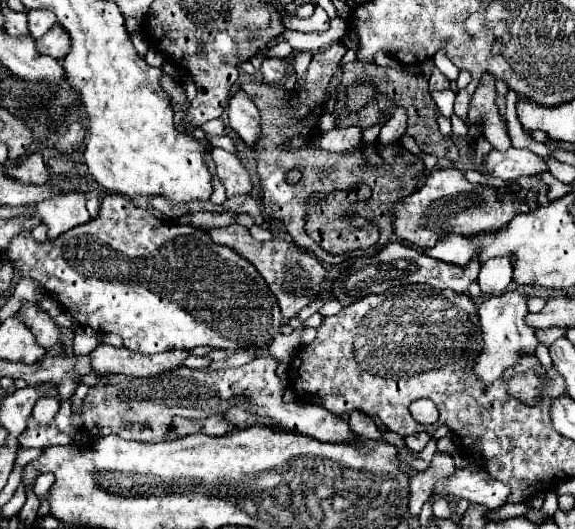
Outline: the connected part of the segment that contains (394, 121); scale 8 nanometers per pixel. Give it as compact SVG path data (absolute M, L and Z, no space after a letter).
M397 107L393 116L381 127L378 141L381 144L396 143L405 134L407 114L404 108Z

